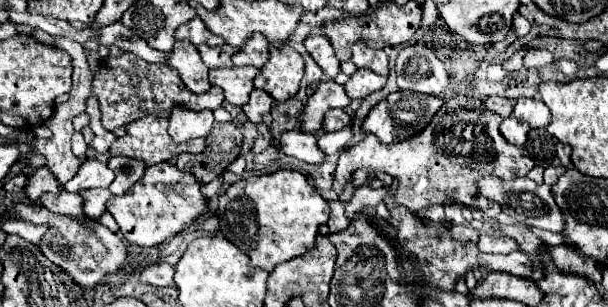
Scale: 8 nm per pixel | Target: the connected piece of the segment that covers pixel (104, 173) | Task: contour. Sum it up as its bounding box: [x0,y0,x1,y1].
[63,159,115,191]

